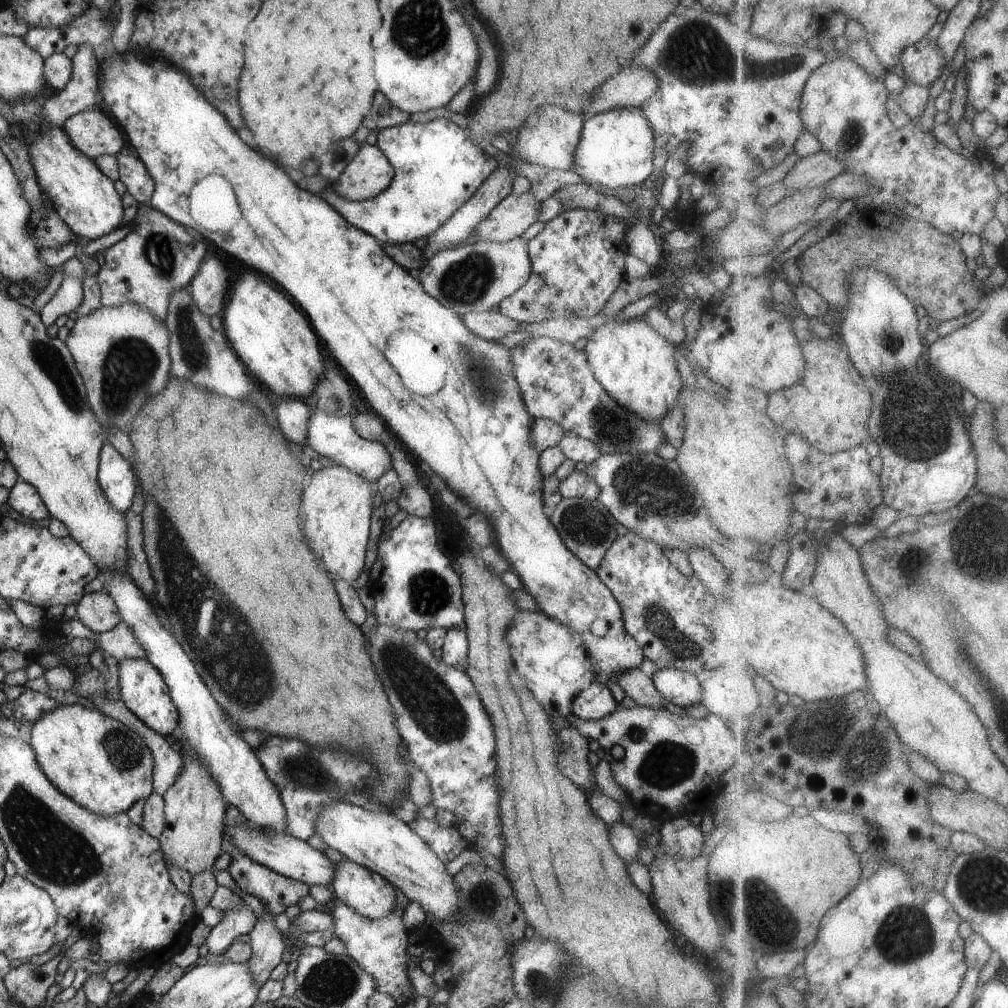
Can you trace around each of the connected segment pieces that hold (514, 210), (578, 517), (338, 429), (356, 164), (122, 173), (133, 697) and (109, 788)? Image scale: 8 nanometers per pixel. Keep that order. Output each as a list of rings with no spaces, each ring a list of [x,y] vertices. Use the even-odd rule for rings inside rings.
[[[511,192],[493,208],[480,224],[476,225],[473,236],[480,242],[505,243],[521,234],[535,223],[539,206],[532,193]]]
[[[565,498],[548,511],[550,522],[559,532],[566,548],[578,557],[585,565],[596,570],[605,557],[606,551],[617,540],[615,518],[608,509],[598,500],[585,498]]]
[[[314,409],[308,427],[307,444],[318,455],[332,459],[338,465],[346,467],[354,474],[361,476],[370,483],[375,483],[385,472],[393,468],[391,454],[386,445],[380,441],[371,441],[361,437],[355,430],[351,421],[352,415],[335,417]]]
[[[367,142],[331,183],[331,189],[344,200],[363,201],[388,188],[393,176],[392,165],[384,153]]]
[[[133,151],[116,153],[119,179],[126,186],[128,194],[139,203],[148,203],[155,189],[154,179],[146,165]]]
[[[124,659],[114,663],[113,667],[119,680],[120,699],[124,704],[154,732],[162,736],[174,734],[180,722],[180,715],[172,702],[168,685],[158,669],[146,659]]]
[[[80,702],[74,705],[58,705],[55,709],[45,712],[36,722],[33,722],[29,745],[34,749],[36,760],[38,761],[40,768],[44,771],[44,774],[48,777],[48,780],[51,780],[52,784],[62,794],[65,794],[76,804],[87,808],[94,814],[116,816],[117,814],[125,813],[134,803],[138,803],[139,800],[146,800],[153,793],[153,756],[140,736],[135,732],[132,732],[132,729],[129,729],[120,721],[114,720],[113,718],[98,712],[98,710],[90,710],[81,705]]]

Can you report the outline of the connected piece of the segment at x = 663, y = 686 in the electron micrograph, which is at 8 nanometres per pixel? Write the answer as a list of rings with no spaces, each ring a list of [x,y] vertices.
[[[659,668],[651,679],[666,701],[678,704],[684,709],[702,700],[701,682],[690,671]]]

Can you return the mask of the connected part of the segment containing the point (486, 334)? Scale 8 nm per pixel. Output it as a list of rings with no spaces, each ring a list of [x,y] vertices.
[[[487,309],[484,312],[466,313],[461,317],[464,324],[474,334],[491,341],[500,340],[508,332],[518,331],[521,325],[516,319],[503,315],[500,311],[495,312],[492,309]]]

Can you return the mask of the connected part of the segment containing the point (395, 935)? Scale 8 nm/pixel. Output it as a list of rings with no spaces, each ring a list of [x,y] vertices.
[[[398,892],[398,902],[400,902],[398,910],[392,911],[383,919],[367,919],[340,901],[332,902],[327,908],[334,915],[333,931],[346,945],[345,953],[373,978],[376,991],[390,995],[395,1000],[396,1006],[402,1007],[415,997],[416,992],[408,978],[409,930],[402,924],[404,906],[407,906],[409,900],[402,898]]]

